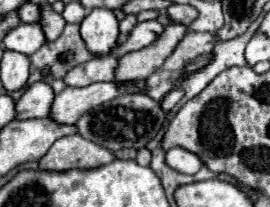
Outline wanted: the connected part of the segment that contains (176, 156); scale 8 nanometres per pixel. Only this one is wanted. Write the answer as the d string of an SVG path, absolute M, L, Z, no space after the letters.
M172 147L166 153L166 163L172 169L176 169L180 173L186 173L186 175L194 175L204 165L202 159L196 153L192 153L188 149L182 149L182 147Z

